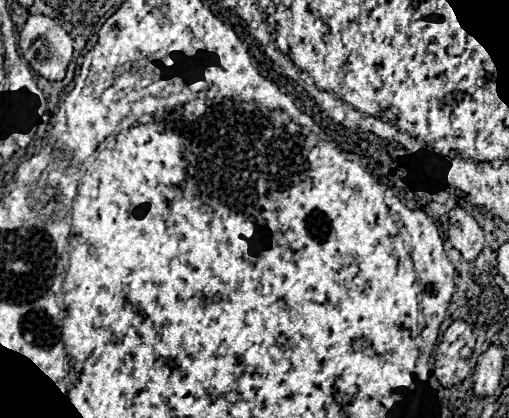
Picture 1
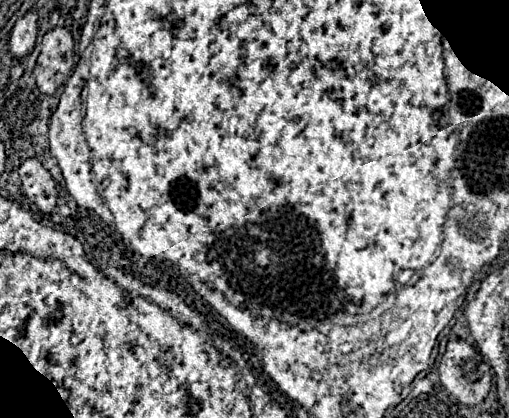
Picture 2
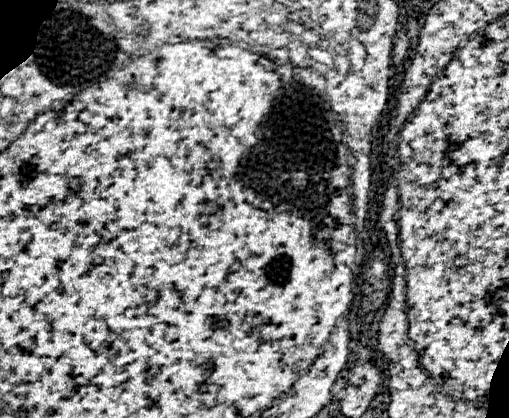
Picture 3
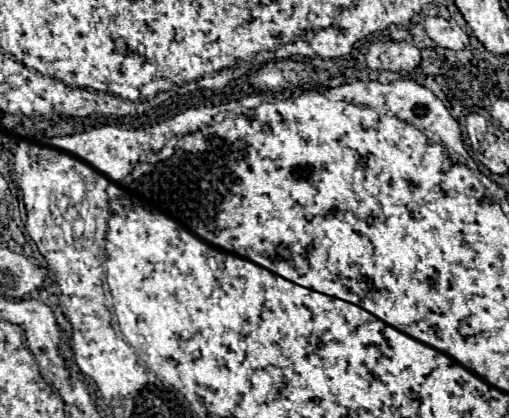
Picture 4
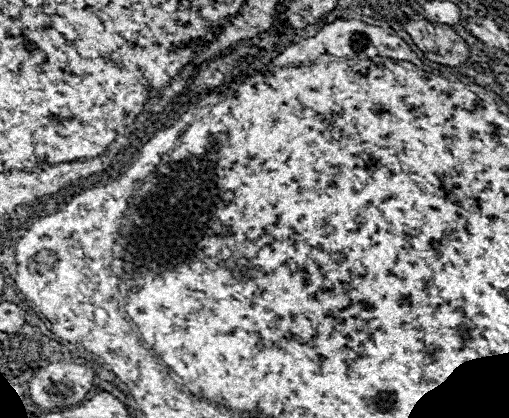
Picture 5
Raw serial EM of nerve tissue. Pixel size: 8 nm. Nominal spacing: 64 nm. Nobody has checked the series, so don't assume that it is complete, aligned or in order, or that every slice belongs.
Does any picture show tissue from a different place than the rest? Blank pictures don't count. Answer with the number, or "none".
none

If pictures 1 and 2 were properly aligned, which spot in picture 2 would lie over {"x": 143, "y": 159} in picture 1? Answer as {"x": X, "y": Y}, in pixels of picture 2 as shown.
{"x": 371, "y": 260}

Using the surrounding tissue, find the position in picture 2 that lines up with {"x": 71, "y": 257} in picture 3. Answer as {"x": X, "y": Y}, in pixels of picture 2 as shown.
{"x": 319, "y": 37}

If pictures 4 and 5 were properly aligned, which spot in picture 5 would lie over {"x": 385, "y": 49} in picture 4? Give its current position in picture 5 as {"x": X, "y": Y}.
{"x": 302, "y": 4}

